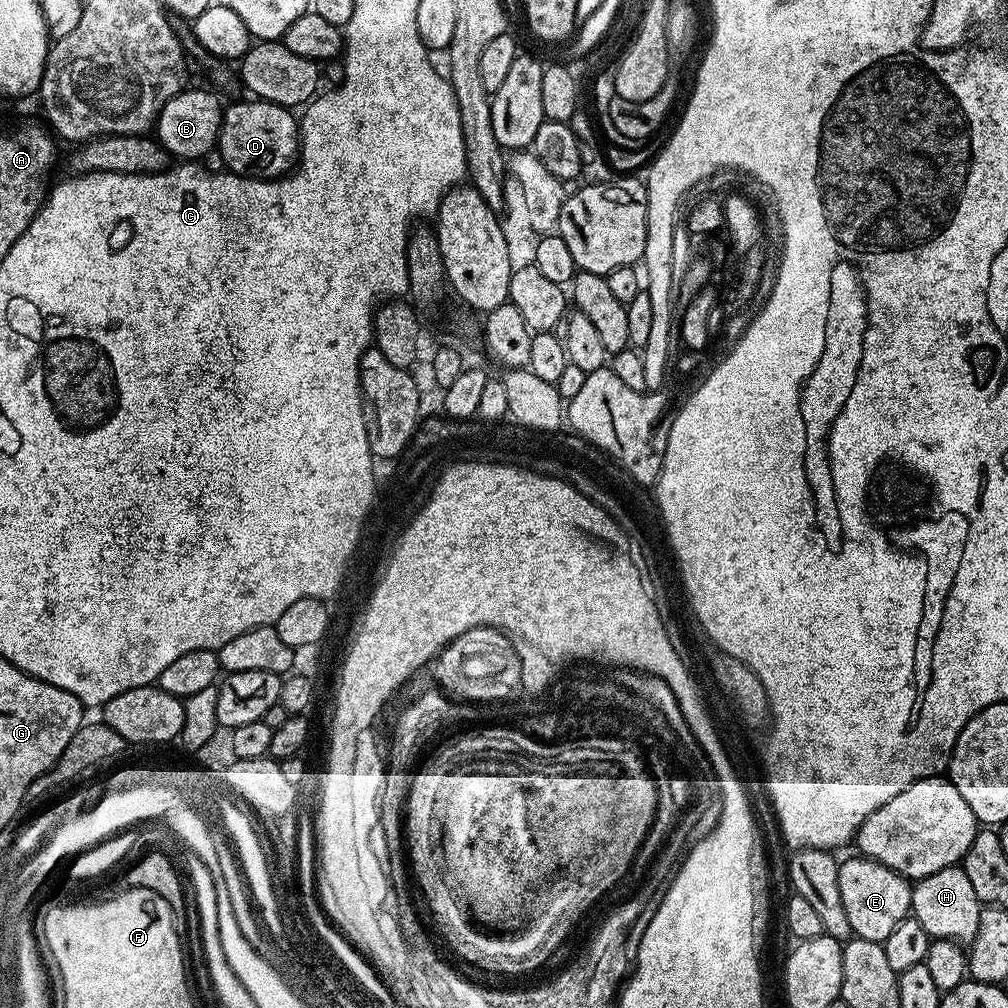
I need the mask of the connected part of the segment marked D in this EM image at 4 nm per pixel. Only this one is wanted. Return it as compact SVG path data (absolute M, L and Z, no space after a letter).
M247 98L223 109L220 117L218 153L224 159L223 167L238 176L255 176L257 180L278 180L297 167L300 151L300 125L293 109L283 108L269 100Z

